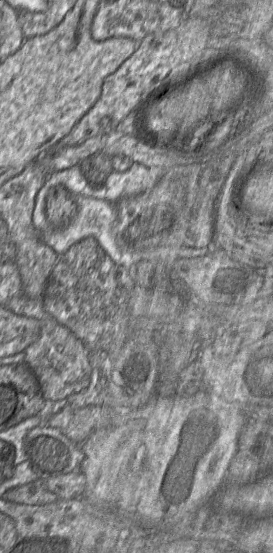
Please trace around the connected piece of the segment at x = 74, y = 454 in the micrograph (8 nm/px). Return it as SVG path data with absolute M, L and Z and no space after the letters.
M48 424L29 431L25 438L25 451L39 479L80 470L84 460L80 444L74 443Z

